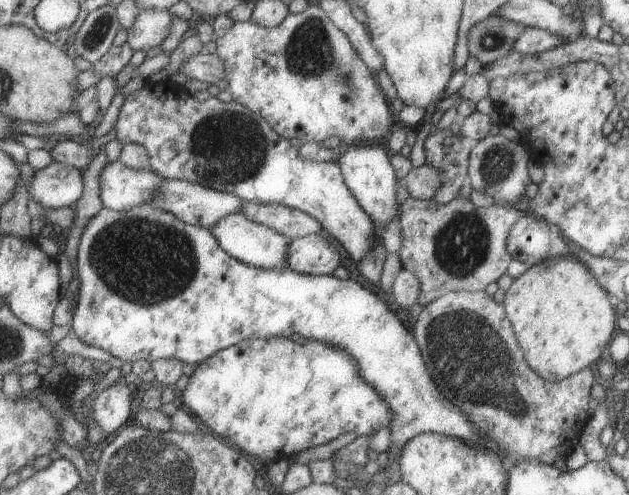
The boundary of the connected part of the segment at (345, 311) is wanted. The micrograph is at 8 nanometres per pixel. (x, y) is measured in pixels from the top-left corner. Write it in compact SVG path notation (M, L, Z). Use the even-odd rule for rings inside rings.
M144 204L133 207L129 210L116 211L102 207L101 210L87 223L78 247L78 264L77 273L80 277L80 291L79 302L77 303L76 311L70 325L84 343L91 346L96 346L110 353L113 353L117 358L124 362L135 364L137 360L149 359L150 361L158 361L159 359L179 359L186 363L197 363L200 365L205 363L209 357L212 357L216 352L221 352L223 349L236 345L244 340L257 340L260 338L273 338L282 336L289 338L290 335L300 335L307 340L316 340L324 342L327 346L334 346L335 348L345 351L355 361L357 371L360 377L368 384L374 391L386 402L387 408L390 410L391 418L389 421L390 431L390 447L388 447L386 464L379 469L382 472L388 471L390 465L394 463L394 457L399 456L402 446L412 437L424 432L434 432L442 434L451 438L459 439L460 441L470 444L471 446L478 446L483 450L489 450L497 458L501 458L501 449L498 444L492 444L475 428L466 414L463 414L450 400L447 400L439 391L435 381L430 377L430 374L425 368L423 357L418 345L416 345L413 334L408 332L398 317L386 307L370 289L362 287L354 280L339 280L330 274L325 276L313 276L310 274L301 274L297 271L291 270L289 267L279 270L262 269L249 263L240 261L237 257L230 255L222 246L219 239L210 231L210 228L202 227L201 225L192 225L182 221L176 214L155 208L152 204Z

